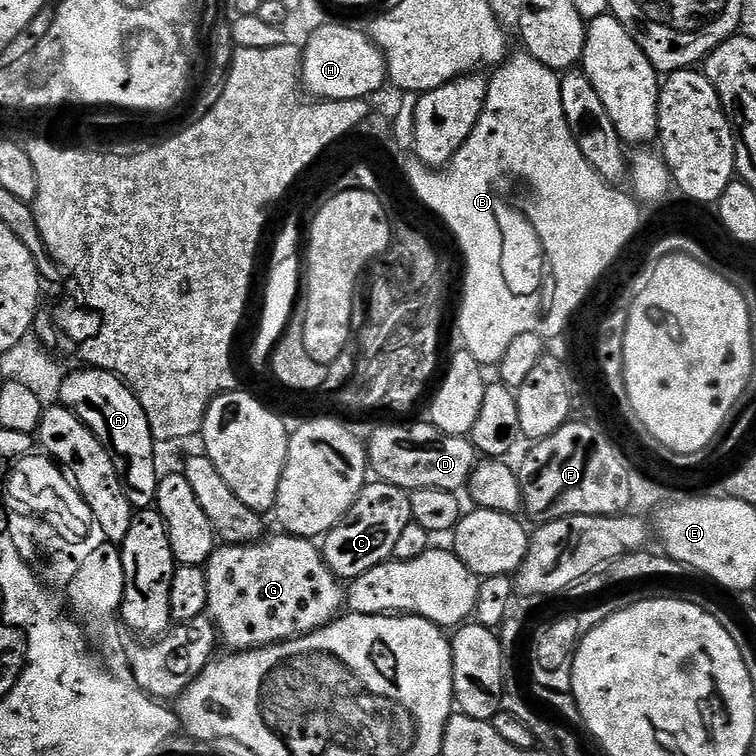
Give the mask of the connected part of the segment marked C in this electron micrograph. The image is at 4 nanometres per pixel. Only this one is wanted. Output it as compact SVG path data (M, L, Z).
M369 482L358 494L354 506L340 519L338 526L323 537L322 551L328 569L341 582L356 580L366 570L393 559L392 551L402 530L413 523L410 510L410 495L398 486L383 482Z

